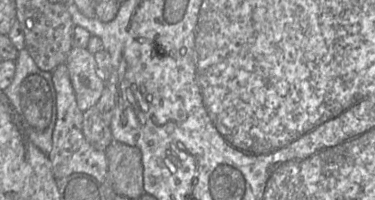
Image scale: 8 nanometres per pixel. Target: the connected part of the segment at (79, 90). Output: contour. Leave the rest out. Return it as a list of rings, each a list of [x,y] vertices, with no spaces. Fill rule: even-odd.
[[[72,47],[65,64],[81,111],[93,107],[99,100],[106,80],[97,68],[94,55],[87,48]]]

